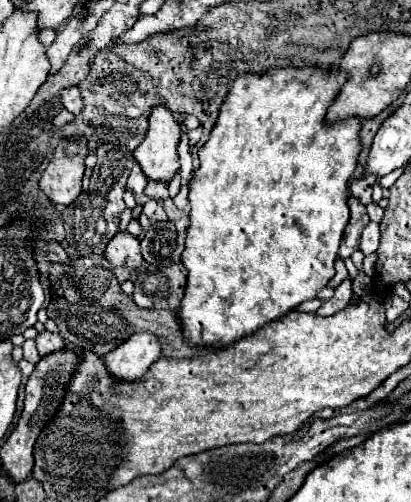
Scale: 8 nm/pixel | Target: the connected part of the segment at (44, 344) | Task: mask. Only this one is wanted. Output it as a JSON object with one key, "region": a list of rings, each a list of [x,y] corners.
{"region":[[[42,332],[36,336],[36,348],[40,352],[40,358],[56,352],[56,350],[62,350],[66,348],[64,340],[58,336],[58,334],[50,334],[50,332]]]}

